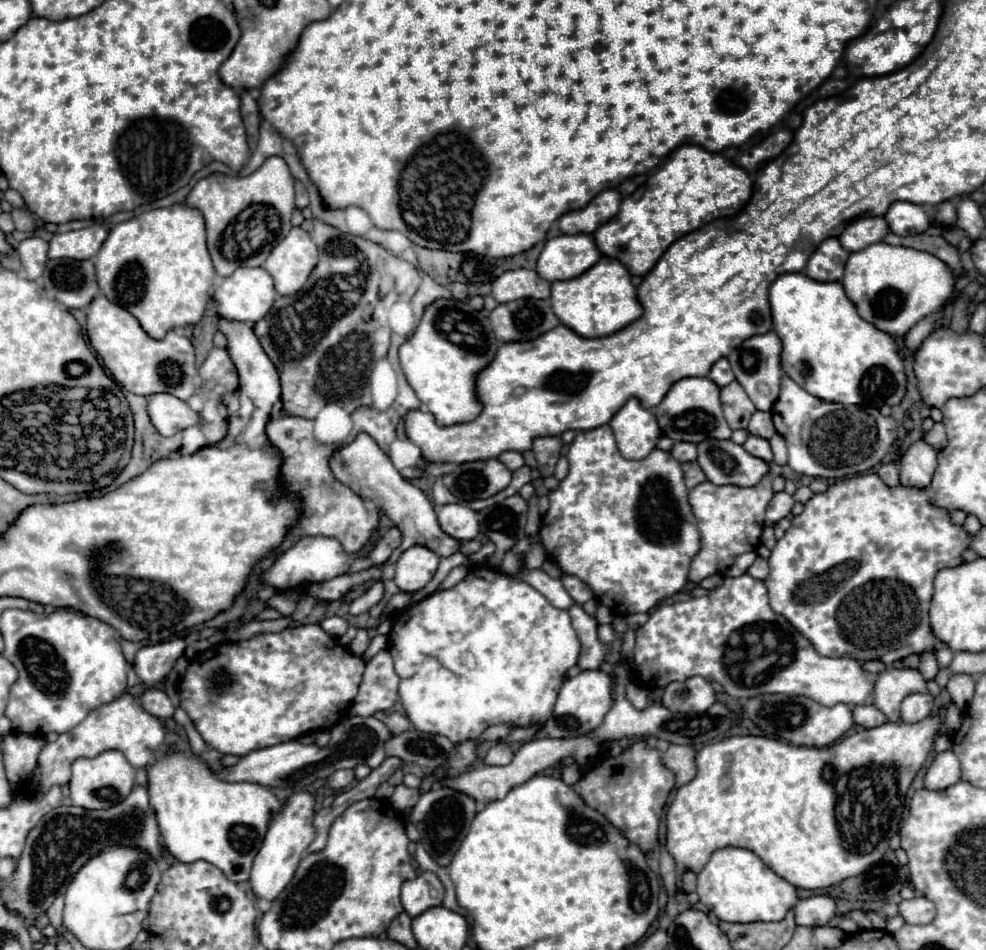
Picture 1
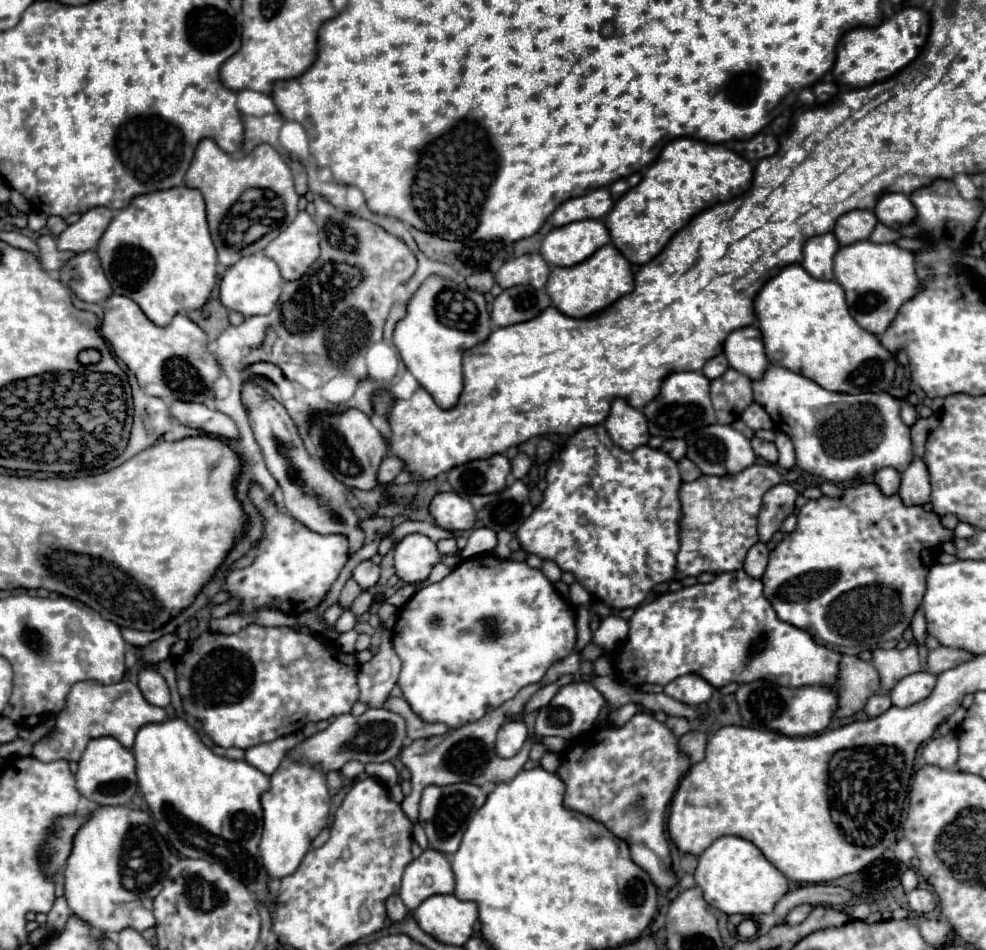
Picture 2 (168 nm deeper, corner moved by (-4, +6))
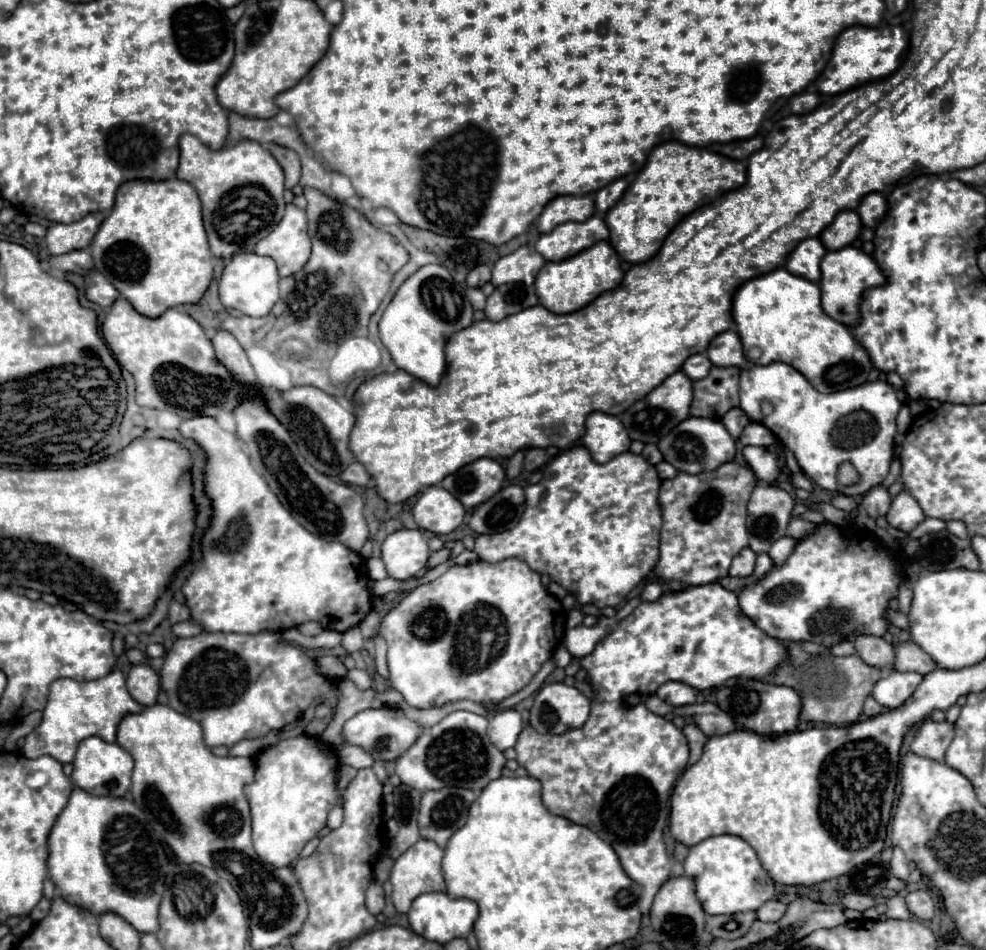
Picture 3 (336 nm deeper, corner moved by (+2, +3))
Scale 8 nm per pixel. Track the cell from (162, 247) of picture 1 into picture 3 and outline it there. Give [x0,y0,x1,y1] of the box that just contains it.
[89,178,213,318]

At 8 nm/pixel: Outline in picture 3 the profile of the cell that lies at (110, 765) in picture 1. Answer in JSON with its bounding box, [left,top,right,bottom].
[71,736,133,798]

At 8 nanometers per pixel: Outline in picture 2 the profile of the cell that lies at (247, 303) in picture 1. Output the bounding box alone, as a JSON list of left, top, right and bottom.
[219,253,283,317]

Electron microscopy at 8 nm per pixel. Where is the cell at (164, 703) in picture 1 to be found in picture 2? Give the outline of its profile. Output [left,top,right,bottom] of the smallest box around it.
[139,667,171,707]

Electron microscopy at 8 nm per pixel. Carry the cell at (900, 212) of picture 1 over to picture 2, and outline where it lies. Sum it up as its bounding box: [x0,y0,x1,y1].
[873,193,915,229]

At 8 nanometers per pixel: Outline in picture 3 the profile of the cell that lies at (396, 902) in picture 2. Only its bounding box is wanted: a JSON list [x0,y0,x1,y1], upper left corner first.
[367,882,385,914]

